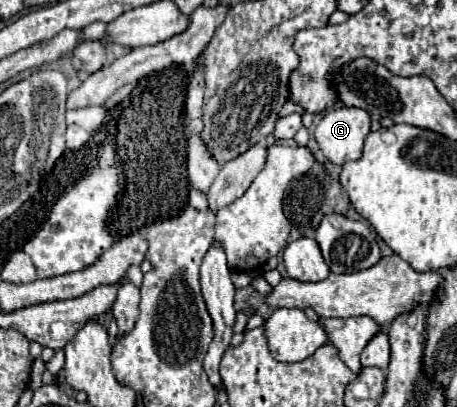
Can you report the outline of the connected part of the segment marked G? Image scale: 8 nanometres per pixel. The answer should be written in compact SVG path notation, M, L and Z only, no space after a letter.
M331 108L315 124L315 140L333 164L359 160L365 136L371 130L371 118L363 108Z

